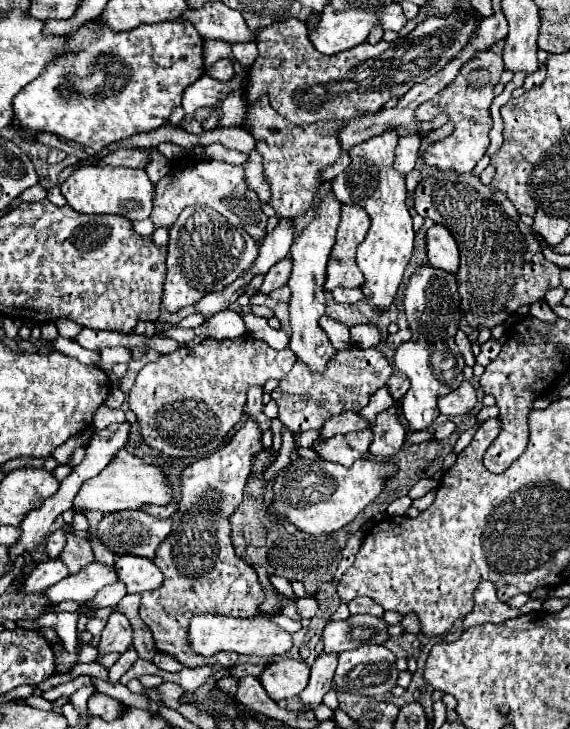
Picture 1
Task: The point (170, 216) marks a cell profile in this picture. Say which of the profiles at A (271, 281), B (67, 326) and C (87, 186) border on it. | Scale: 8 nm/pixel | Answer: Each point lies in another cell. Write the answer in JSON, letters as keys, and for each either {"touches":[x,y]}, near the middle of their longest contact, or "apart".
{"A":"apart","B":"apart","C":{"touches":[152,200]}}

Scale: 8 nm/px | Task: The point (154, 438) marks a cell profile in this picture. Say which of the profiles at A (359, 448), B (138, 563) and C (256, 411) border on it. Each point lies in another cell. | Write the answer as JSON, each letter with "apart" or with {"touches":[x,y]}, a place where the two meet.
{"A":"apart","B":"apart","C":{"touches":[246,394]}}

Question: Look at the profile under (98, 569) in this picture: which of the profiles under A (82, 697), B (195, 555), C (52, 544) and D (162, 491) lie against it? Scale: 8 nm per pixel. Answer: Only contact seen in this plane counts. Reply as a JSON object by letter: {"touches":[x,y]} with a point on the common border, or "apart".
{"A":"apart","B":"apart","C":"apart","D":"apart"}

